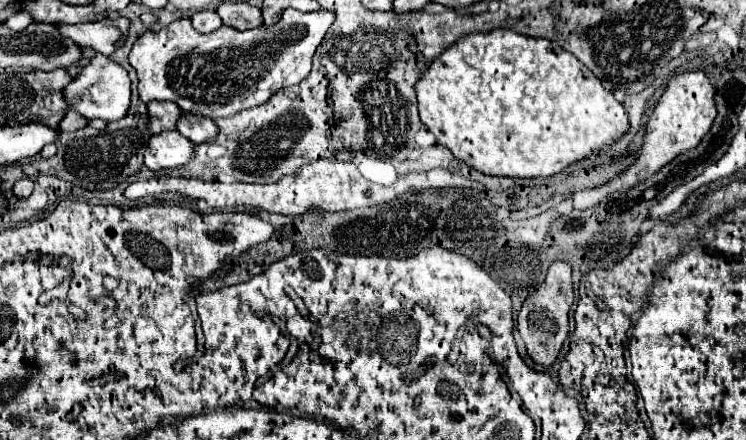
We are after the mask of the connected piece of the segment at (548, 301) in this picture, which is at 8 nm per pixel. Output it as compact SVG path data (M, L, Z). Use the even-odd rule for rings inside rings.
M554 262L548 268L544 284L534 290L518 312L518 332L524 338L528 356L540 366L552 366L568 336L568 310L574 302L572 268L566 262Z

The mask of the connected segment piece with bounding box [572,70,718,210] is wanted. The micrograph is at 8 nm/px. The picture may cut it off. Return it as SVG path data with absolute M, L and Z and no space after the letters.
M702 70L676 74L668 82L666 92L662 94L658 106L654 108L654 112L652 112L652 116L648 120L648 130L646 130L646 138L644 138L644 144L642 144L642 154L636 160L636 164L632 164L624 174L612 178L610 182L606 182L600 188L576 192L572 196L574 198L574 208L576 210L588 210L588 208L598 206L604 198L608 198L612 194L624 194L630 188L634 188L640 180L660 172L676 156L680 156L680 154L684 154L688 150L694 150L702 142L706 132L710 130L716 114L718 112L716 112L716 102L714 102L714 86L706 78L706 74Z

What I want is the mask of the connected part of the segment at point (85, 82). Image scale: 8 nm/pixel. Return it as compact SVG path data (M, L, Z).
M98 54L94 60L90 60L90 64L80 70L80 76L74 82L76 82L76 100L66 102L84 118L88 120L102 118L104 122L114 122L126 116L126 110L130 108L130 78L128 72L120 64L112 62L108 56Z

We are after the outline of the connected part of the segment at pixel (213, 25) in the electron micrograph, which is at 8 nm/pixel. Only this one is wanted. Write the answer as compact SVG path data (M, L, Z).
M202 10L192 16L192 26L200 34L210 34L222 26L222 20L214 10Z

